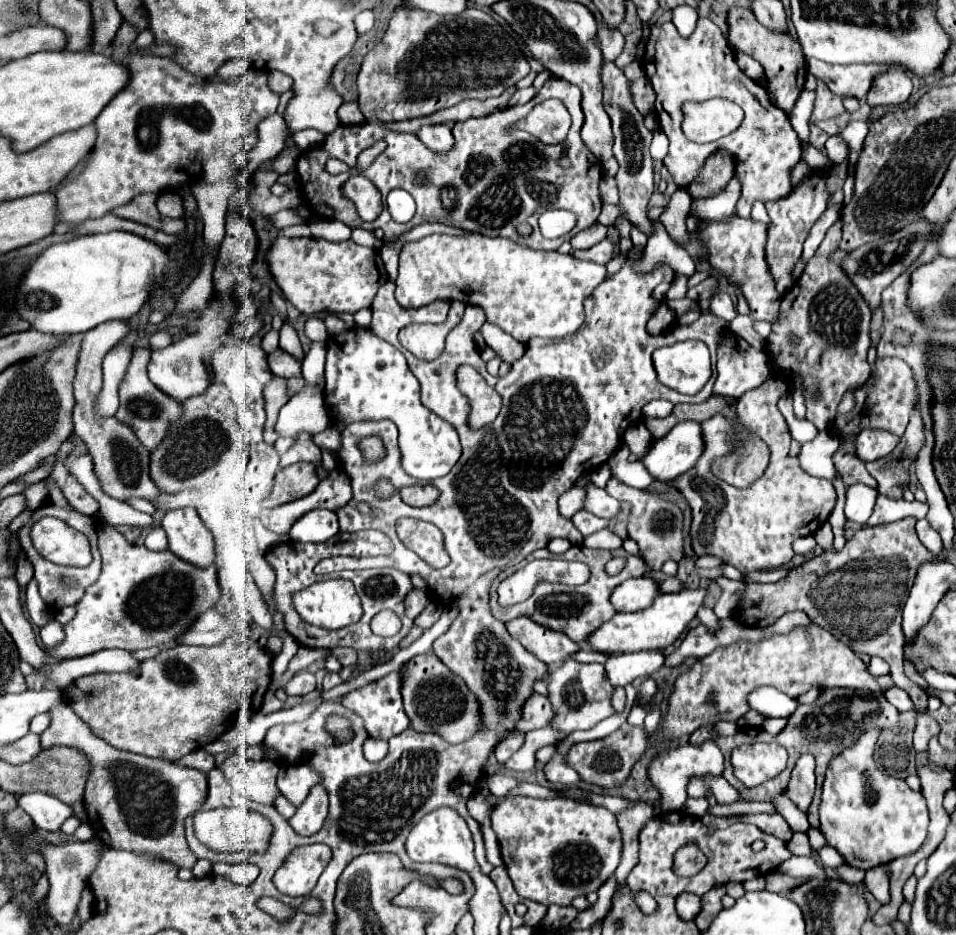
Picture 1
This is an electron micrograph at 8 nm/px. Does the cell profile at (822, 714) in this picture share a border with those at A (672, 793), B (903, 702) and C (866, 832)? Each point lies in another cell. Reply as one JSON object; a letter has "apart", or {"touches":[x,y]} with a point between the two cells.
{"A":{"touches":[718,748]},"B":{"touches":[892,704]},"C":{"touches":[827,768]}}

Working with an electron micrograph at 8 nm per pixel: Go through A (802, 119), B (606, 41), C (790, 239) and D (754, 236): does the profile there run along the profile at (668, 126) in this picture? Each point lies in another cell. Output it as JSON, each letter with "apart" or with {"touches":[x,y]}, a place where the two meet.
{"A":{"touches":[793,128]},"B":"apart","C":{"touches":[778,198]},"D":{"touches":[741,217]}}

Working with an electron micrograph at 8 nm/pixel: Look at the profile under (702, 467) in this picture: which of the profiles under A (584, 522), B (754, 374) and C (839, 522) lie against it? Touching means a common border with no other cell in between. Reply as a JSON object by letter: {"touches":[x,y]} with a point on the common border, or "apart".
{"A":"apart","B":{"touches":[756,387]},"C":{"touches":[836,499]}}

